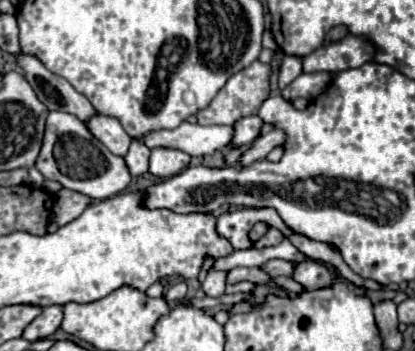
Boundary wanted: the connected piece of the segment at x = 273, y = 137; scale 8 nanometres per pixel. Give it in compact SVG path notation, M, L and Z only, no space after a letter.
M272 129L268 133L264 133L260 139L256 139L254 147L248 149L244 155L242 155L242 163L244 165L250 165L254 161L262 161L266 159L266 155L274 149L274 147L280 147L284 145L286 141L286 133L282 129Z

